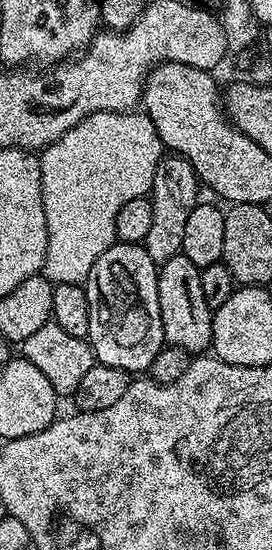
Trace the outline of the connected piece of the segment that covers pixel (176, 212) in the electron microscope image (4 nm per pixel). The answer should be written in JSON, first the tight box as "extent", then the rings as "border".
{"extent":[142,153,202,264],"border":[[[169,153],[160,159],[156,175],[152,181],[150,201],[152,203],[152,215],[150,216],[150,232],[146,232],[142,245],[153,260],[159,264],[170,260],[174,255],[182,251],[182,236],[186,229],[186,219],[195,208],[198,195],[202,190],[194,168],[180,155]]]}

